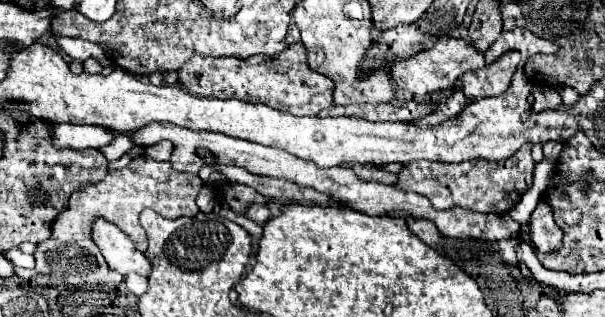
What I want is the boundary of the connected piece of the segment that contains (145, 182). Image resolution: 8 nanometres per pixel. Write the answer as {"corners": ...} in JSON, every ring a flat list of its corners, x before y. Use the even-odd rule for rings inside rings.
{"corners":[[140,156,130,162,130,166,122,170,110,170,106,178,90,188,78,190,70,196,70,204,56,222,52,224,52,236,38,244,38,250,34,254,36,258,36,272,40,274,56,274,64,282,82,288,82,286,100,286,100,292,122,292,126,290,124,278,116,272,112,272,104,258,90,258,92,248,96,248,92,240,92,224,96,218,103,218,122,230,136,244,138,250,148,248,146,232,139,222,140,212,144,208,152,208,164,218,180,218,180,216,196,216,200,210,196,206,196,196,202,188,202,180,196,174,190,172,178,172,172,168,170,162,156,162,148,156],[82,248,82,252,80,252],[86,248,86,250,84,250],[76,254,84,254,84,264,96,264,96,268,86,272,76,272]]}

